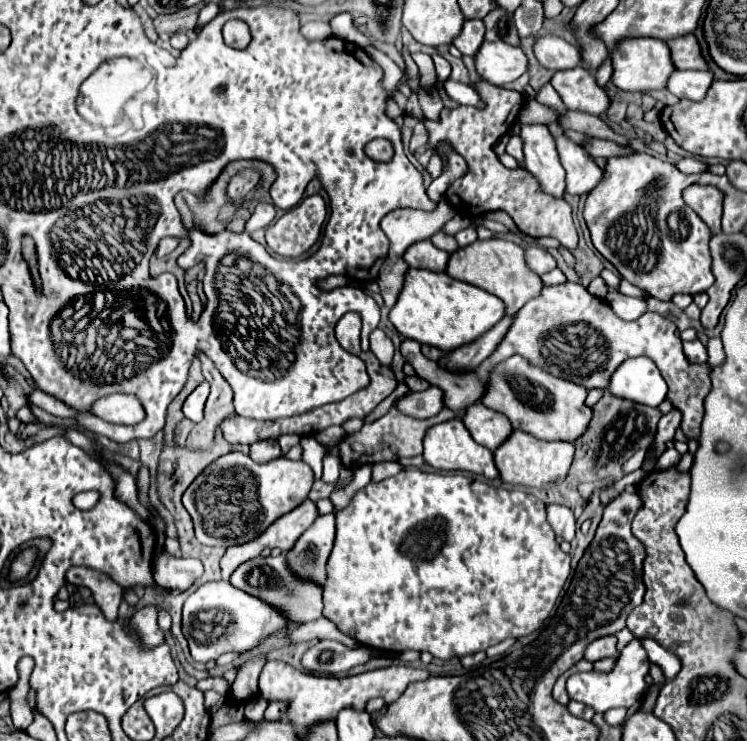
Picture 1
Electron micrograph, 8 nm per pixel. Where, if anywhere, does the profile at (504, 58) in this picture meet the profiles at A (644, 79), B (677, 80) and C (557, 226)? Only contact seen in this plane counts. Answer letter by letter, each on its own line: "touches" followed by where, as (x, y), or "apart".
A: apart
B: apart
C: touches (492, 82)

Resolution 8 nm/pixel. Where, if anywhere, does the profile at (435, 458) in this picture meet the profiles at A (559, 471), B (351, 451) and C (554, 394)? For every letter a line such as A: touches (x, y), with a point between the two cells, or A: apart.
A: touches (495, 464)
B: touches (429, 429)
C: apart

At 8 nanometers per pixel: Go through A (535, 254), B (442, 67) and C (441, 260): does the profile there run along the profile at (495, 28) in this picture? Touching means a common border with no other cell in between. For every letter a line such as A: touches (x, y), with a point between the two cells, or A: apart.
A: apart
B: apart
C: apart

